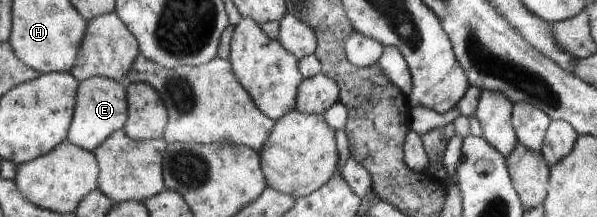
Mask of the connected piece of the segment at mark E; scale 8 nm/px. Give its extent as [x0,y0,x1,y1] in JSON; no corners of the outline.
[68,77,128,151]

